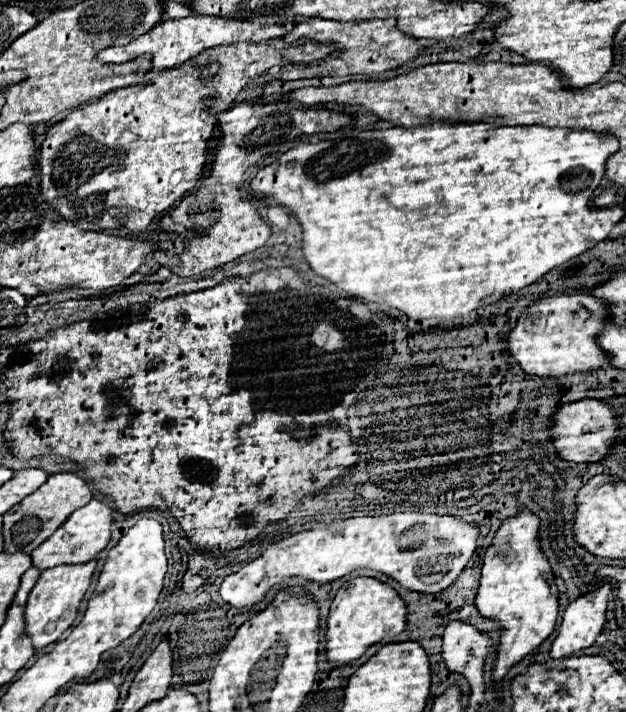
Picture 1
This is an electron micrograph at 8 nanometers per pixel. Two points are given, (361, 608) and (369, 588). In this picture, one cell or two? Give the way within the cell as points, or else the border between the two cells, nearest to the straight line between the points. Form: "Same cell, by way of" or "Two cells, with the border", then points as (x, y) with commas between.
Same cell, by way of (364, 609)

